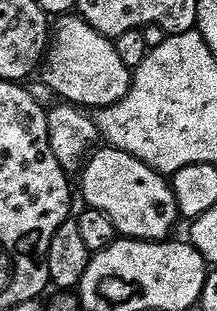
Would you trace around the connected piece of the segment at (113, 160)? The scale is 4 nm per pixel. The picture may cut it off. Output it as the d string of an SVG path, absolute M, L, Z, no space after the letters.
M110 146L100 147L92 151L89 159L82 165L82 176L82 203L105 214L105 218L113 222L120 237L129 240L166 241L172 235L170 232L174 230L175 223L180 223L177 198L168 177L154 172L149 166L145 166L145 162L133 158L133 154L125 154Z

